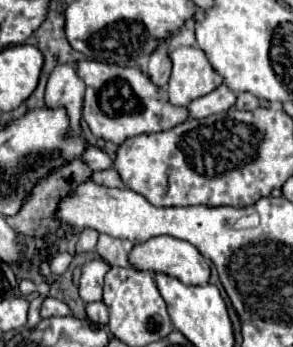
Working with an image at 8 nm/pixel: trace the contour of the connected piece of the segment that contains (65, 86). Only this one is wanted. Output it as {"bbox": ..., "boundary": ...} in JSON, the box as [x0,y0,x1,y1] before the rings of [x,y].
{"bbox":[45,63,85,133],"boundary":[[[72,63],[57,65],[47,81],[47,93],[51,97],[45,97],[47,105],[65,105],[69,109],[69,119],[73,121],[73,129],[81,133],[81,103],[85,93],[85,83],[77,75],[77,69]]]}

